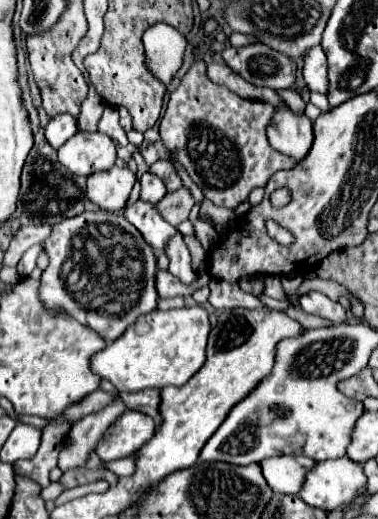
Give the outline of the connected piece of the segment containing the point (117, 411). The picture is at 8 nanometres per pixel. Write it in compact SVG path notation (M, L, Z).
M117 399L111 405L107 405L105 409L79 419L71 427L67 441L59 453L59 469L67 471L67 469L83 467L87 463L89 455L95 451L99 437L103 437L103 433L109 429L109 425L115 423L123 413L125 413L125 405L121 399Z

